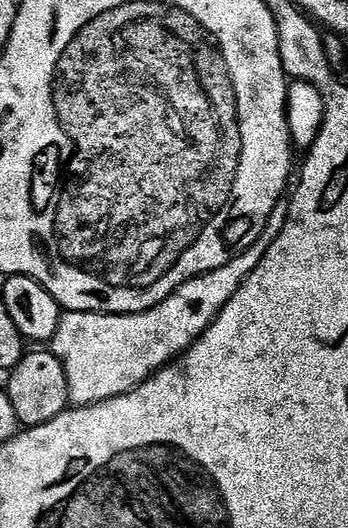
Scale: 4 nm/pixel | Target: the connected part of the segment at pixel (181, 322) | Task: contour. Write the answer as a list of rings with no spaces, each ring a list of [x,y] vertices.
[[[281,200],[278,204],[274,204],[274,212],[270,212],[270,220],[266,220],[266,228],[262,228],[262,236],[258,236],[258,240],[254,240],[254,244],[250,244],[250,248],[246,248],[246,252],[238,252],[238,256],[234,256],[234,260],[230,260],[230,264],[222,264],[222,268],[218,268],[214,272],[206,272],[202,276],[182,284],[171,296],[162,300],[162,304],[154,304],[154,308],[150,308],[146,312],[95,314],[94,312],[69,310],[61,313],[58,332],[54,332],[50,349],[52,355],[66,370],[69,403],[73,407],[93,406],[99,402],[122,396],[133,390],[134,387],[143,384],[147,378],[151,378],[163,366],[167,366],[168,363],[173,362],[174,359],[189,350],[204,335],[206,328],[212,325],[218,312],[222,312],[222,308],[228,303],[230,296],[234,296],[234,292],[238,292],[238,288],[242,288],[246,276],[250,276],[250,272],[254,272],[254,268],[258,268],[258,260],[262,260],[262,256],[266,256],[266,248],[270,248],[270,244],[274,244],[274,240],[278,240],[278,232],[282,232],[282,228],[287,223],[288,202]]]

